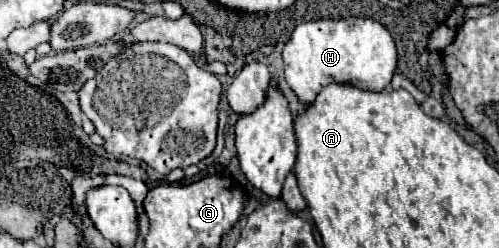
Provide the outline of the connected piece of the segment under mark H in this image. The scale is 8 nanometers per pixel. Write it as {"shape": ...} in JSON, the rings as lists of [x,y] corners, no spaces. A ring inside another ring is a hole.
{"shape":[[[358,17],[300,23],[286,43],[282,57],[286,81],[302,105],[312,105],[322,87],[330,83],[358,85],[364,91],[384,91],[396,69],[396,45],[390,33],[380,23]]]}

